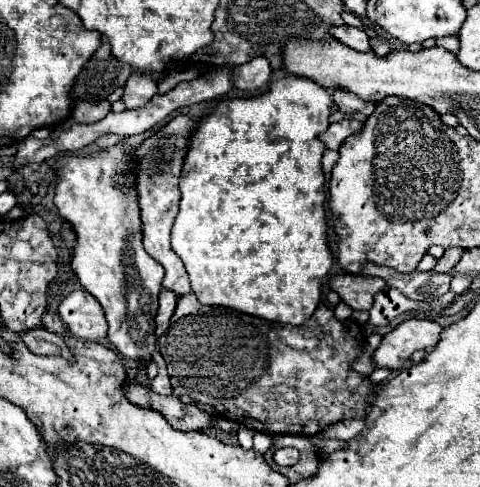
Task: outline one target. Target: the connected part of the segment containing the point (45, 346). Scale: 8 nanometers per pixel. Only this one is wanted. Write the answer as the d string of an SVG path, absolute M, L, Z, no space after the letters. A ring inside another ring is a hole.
M30 330L22 334L24 344L30 348L32 354L38 356L62 356L62 358L72 358L68 346L64 344L64 340L56 334L48 334L46 330Z

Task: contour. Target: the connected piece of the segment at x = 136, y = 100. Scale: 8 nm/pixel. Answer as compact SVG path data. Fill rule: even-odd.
M134 72L126 86L124 86L124 96L122 96L122 102L126 104L128 110L132 108L140 108L142 104L148 104L150 98L158 92L158 84L152 76L142 76L138 72Z

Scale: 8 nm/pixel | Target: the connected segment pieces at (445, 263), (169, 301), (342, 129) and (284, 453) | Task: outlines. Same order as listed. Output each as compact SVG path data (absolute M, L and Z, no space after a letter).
M448 248L446 252L444 252L444 256L438 260L438 264L436 264L436 272L438 274L448 274L456 264L458 264L458 260L460 260L460 256L464 254L464 250L462 248Z
M170 290L160 292L160 304L158 304L158 312L156 312L156 336L160 336L168 328L170 318L174 314L176 300L178 300L178 296L174 296L174 292L170 292Z
M344 118L344 120L336 122L336 124L330 124L328 130L322 132L320 140L326 144L326 148L338 150L338 148L342 146L342 142L344 142L348 136L356 134L358 130L362 130L362 126L364 126L364 124L358 122L358 120L348 120L348 118Z
M278 450L278 452L274 454L274 460L276 460L276 464L292 466L292 464L298 462L298 456L294 456L294 454L296 454L296 452L290 452L290 450Z

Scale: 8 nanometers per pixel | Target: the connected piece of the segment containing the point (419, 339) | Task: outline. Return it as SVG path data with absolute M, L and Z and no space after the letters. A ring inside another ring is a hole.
M406 320L386 334L372 354L376 368L400 370L420 348L434 348L440 340L442 326L430 320Z

